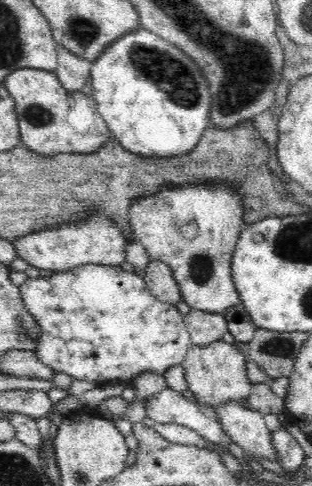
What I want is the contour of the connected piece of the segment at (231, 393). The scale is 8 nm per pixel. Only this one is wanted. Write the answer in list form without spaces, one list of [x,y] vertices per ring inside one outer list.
[[[223,340],[217,341],[207,347],[192,345],[182,362],[190,397],[212,407],[231,402],[231,400],[242,401],[249,396],[253,386],[248,377],[246,357],[241,350],[235,346],[235,343],[227,344]]]

